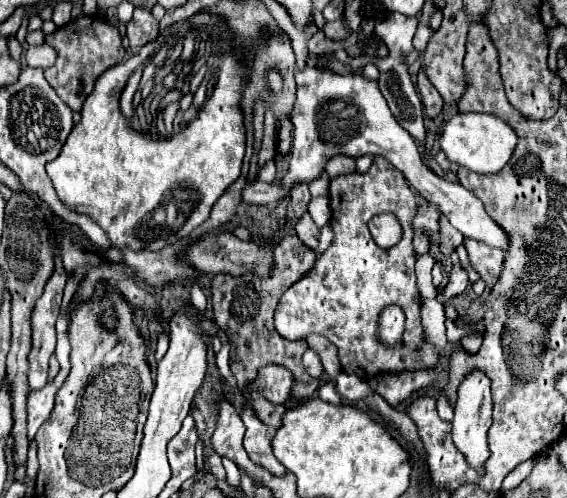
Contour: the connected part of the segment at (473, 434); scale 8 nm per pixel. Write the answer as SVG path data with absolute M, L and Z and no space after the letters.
M476 369L466 373L462 383L458 385L458 397L454 405L454 421L452 421L452 439L454 445L466 455L468 463L476 469L482 471L484 461L488 459L488 443L486 443L486 433L492 425L492 397L490 397L490 379L486 377L484 371Z

